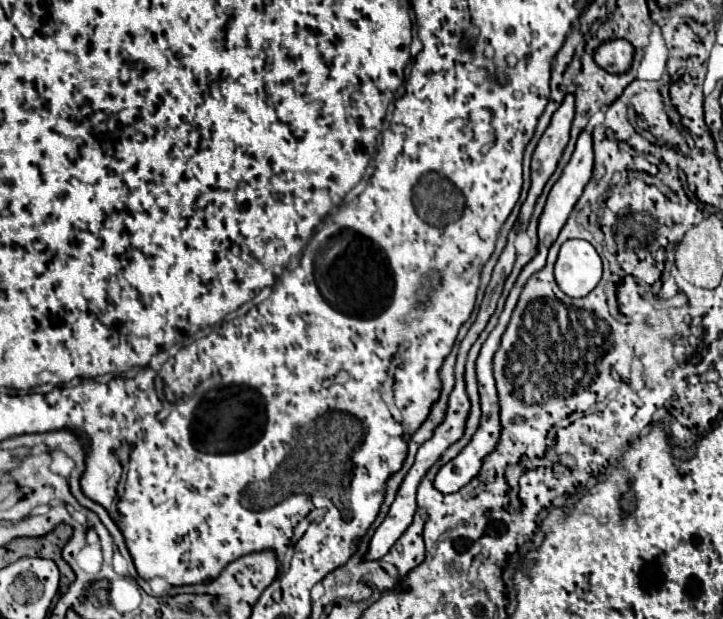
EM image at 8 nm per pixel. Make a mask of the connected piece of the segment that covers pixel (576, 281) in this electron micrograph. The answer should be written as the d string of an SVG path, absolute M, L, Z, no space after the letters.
M583 239L565 241L555 263L555 279L569 297L589 295L601 281L601 257L595 247Z

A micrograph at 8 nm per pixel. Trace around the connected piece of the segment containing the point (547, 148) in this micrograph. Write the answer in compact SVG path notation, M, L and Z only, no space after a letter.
M569 93L563 99L561 107L553 113L551 123L549 123L547 131L543 133L543 137L539 139L539 145L533 153L531 189L529 189L529 195L527 195L527 199L521 207L521 213L519 213L519 221L523 227L527 227L531 213L533 213L533 207L535 207L535 201L541 195L549 177L553 175L553 171L563 155L563 149L569 143L569 129L573 123L573 115L575 115L575 97Z

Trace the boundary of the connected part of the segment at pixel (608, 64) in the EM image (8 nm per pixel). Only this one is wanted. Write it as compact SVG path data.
M613 39L595 49L595 63L609 73L623 73L631 67L633 45L625 39Z

